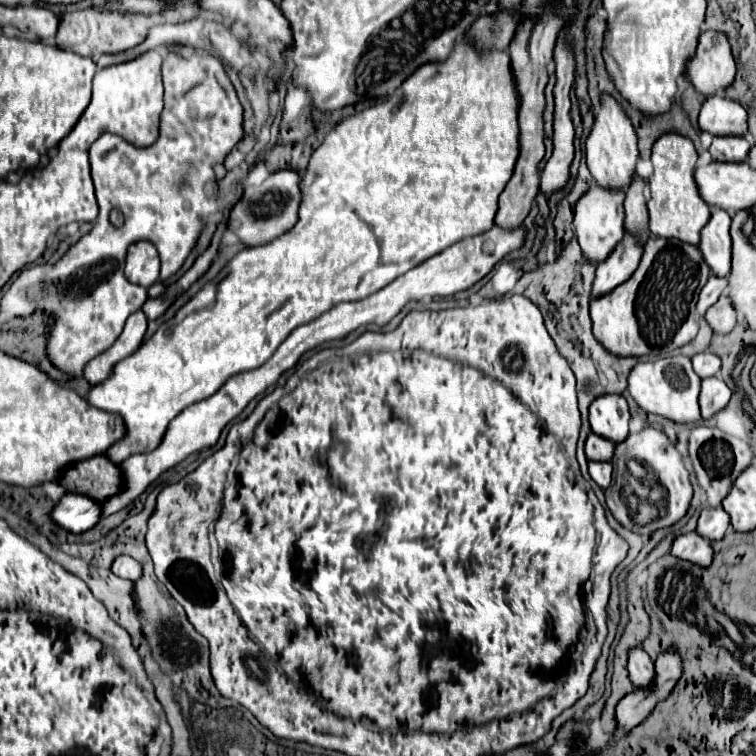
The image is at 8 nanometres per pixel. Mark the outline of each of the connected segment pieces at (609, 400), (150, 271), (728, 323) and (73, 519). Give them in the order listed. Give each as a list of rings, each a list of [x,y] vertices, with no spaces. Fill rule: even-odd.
[[[602,396],[590,406],[590,426],[592,432],[620,444],[628,436],[630,412],[628,404],[622,396]]]
[[[144,240],[135,242],[128,248],[124,268],[126,280],[148,288],[154,282],[158,282],[158,272],[160,272],[160,260],[156,246]]]
[[[722,294],[718,302],[708,308],[706,322],[714,334],[728,334],[736,326],[736,310],[732,308],[726,294]]]
[[[68,494],[54,506],[50,516],[56,524],[66,528],[68,532],[82,534],[98,524],[102,508],[100,502],[90,500],[84,494]]]

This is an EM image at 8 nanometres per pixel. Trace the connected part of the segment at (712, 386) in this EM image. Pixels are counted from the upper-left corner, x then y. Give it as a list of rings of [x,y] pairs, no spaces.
[[[718,376],[704,378],[702,380],[702,392],[700,392],[700,412],[702,412],[702,418],[708,420],[716,412],[720,412],[728,404],[730,394],[732,394],[732,390]]]

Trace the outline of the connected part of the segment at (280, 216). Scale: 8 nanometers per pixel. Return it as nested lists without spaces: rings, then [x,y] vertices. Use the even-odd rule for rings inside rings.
[[[282,168],[270,174],[260,186],[248,186],[242,200],[232,208],[228,226],[236,230],[238,238],[248,246],[266,244],[284,232],[288,232],[298,222],[298,206],[302,200],[300,192],[300,174],[292,168]]]

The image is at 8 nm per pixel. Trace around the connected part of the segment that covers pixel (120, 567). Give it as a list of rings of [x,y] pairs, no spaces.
[[[118,556],[114,560],[114,564],[112,564],[112,572],[118,578],[126,578],[126,580],[136,582],[142,576],[142,566],[134,558],[130,558],[130,556]]]

